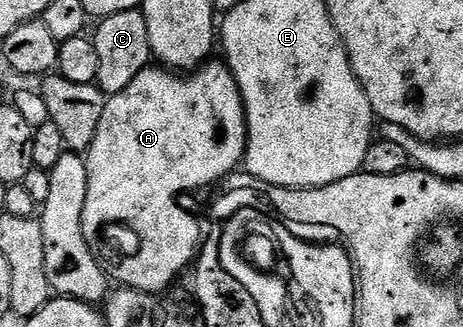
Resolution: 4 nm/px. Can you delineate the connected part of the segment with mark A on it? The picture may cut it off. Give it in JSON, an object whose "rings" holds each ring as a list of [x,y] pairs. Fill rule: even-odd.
{"rings":[[[217,61],[217,63],[207,63],[208,62],[205,62],[203,65],[197,66],[195,70],[193,70],[191,73],[184,73],[181,74],[179,77],[177,75],[177,72],[171,69],[165,69],[159,65],[149,65],[145,67],[142,73],[138,73],[138,77],[134,77],[134,81],[130,81],[130,85],[126,85],[126,89],[122,89],[122,93],[111,96],[111,98],[109,98],[107,102],[105,102],[104,112],[102,113],[102,121],[98,121],[98,129],[94,133],[94,141],[88,146],[86,152],[86,173],[88,174],[88,188],[86,189],[85,207],[82,209],[81,221],[82,231],[85,235],[85,241],[88,242],[89,249],[92,250],[92,252],[94,253],[99,252],[99,247],[102,246],[104,243],[103,237],[100,236],[100,230],[102,230],[103,227],[107,225],[107,223],[121,223],[122,226],[129,227],[129,229],[132,230],[134,234],[136,234],[137,241],[140,242],[140,248],[137,249],[136,255],[128,255],[125,257],[125,259],[118,260],[117,263],[112,263],[110,265],[107,264],[106,272],[109,280],[111,280],[113,284],[119,285],[121,288],[130,291],[141,291],[142,293],[150,293],[151,295],[160,295],[161,293],[167,292],[164,290],[166,290],[167,287],[170,286],[171,283],[179,277],[180,271],[186,270],[187,267],[189,270],[190,264],[193,262],[193,260],[195,260],[198,254],[198,248],[202,242],[202,223],[200,227],[199,221],[196,220],[190,212],[183,211],[183,209],[180,208],[178,204],[176,204],[176,195],[184,195],[187,193],[187,191],[200,191],[203,189],[203,187],[208,187],[211,185],[211,183],[216,183],[219,181],[219,179],[226,178],[227,175],[230,174],[236,166],[238,168],[241,166],[244,152],[248,149],[248,122],[244,120],[244,102],[242,101],[242,97],[240,96],[240,90],[238,89],[238,85],[232,77],[232,71],[229,70],[227,63],[223,61]]]}

